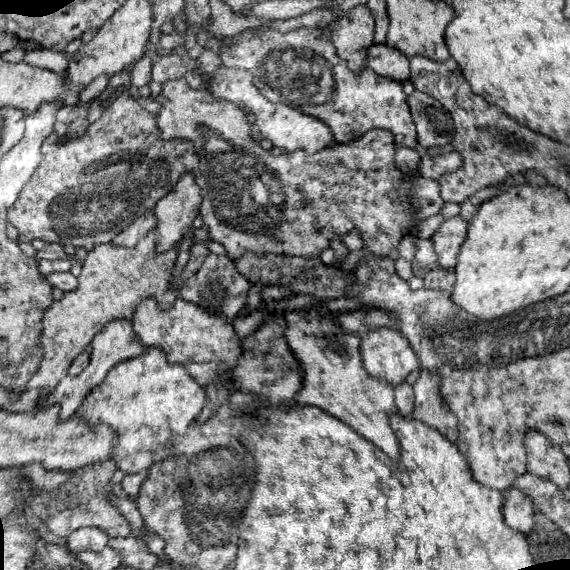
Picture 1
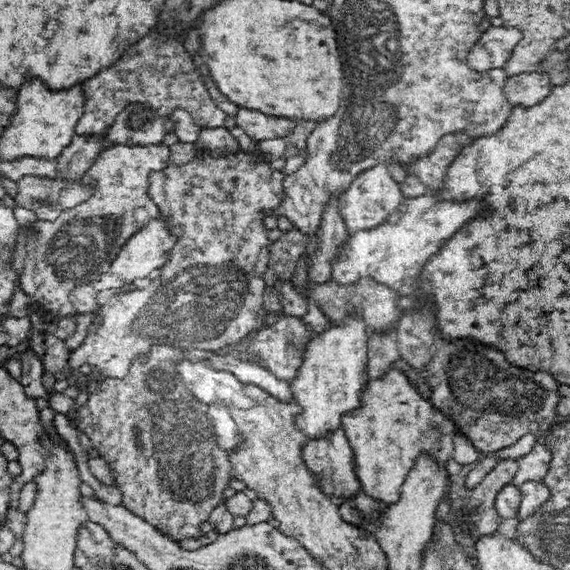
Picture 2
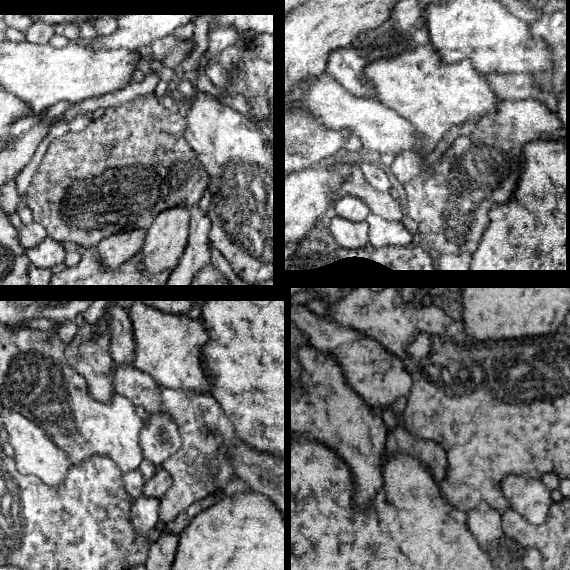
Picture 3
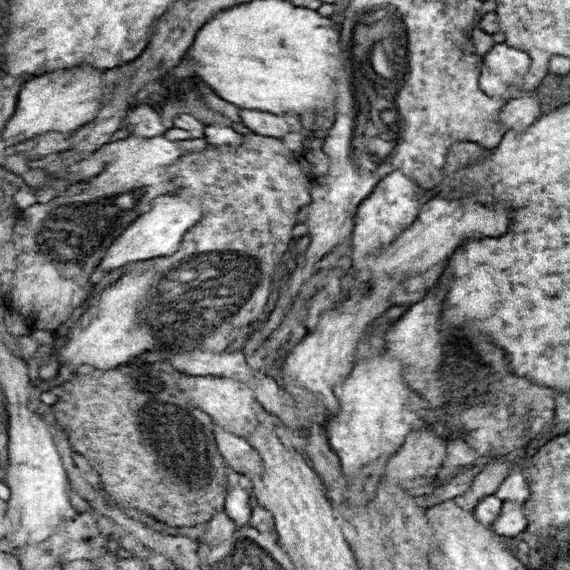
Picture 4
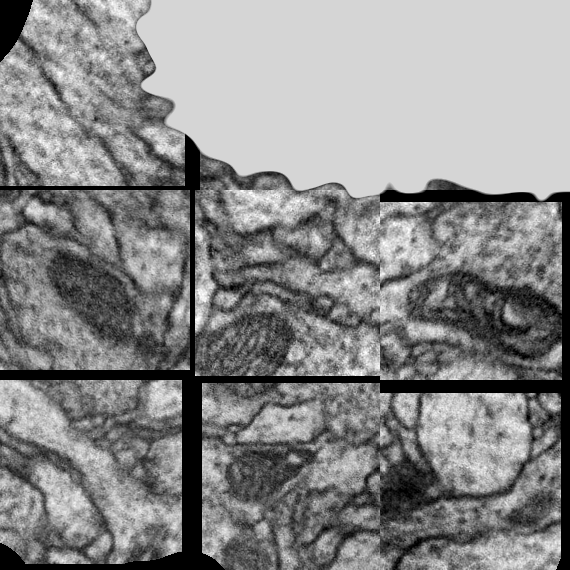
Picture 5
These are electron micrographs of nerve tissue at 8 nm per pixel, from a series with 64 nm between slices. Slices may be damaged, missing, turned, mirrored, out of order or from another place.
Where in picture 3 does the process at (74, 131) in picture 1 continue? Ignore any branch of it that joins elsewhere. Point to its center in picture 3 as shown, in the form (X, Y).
(82, 120)

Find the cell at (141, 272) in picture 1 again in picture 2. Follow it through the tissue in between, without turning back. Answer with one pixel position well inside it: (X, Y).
(270, 460)

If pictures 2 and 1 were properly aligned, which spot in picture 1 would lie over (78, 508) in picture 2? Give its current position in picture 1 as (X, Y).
(38, 113)

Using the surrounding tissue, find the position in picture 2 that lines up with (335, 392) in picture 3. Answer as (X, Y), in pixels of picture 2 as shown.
(389, 241)

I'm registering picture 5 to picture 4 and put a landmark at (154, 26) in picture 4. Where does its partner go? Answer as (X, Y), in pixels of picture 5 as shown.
(465, 538)

